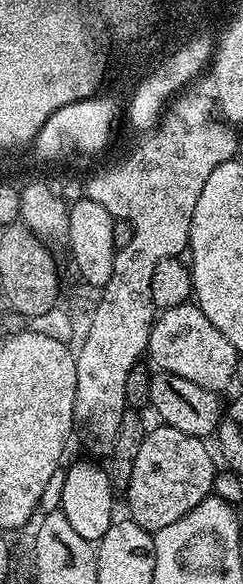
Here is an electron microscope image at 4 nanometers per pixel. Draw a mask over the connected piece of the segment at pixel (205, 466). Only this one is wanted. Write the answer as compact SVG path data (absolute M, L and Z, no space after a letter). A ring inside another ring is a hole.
M158 423L147 432L144 443L140 443L140 451L136 451L136 463L132 465L132 479L124 491L126 505L130 508L128 517L151 534L159 533L164 527L176 523L176 519L184 519L192 507L196 507L203 499L211 496L214 489L214 457L205 440L201 437L184 435L184 431L176 431L176 427Z

